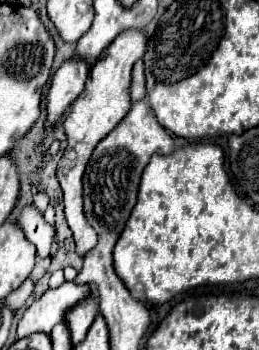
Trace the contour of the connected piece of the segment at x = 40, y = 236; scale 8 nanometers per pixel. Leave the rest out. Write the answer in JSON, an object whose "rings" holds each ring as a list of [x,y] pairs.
{"rings":[[[28,206],[28,208],[22,210],[22,214],[20,214],[20,218],[16,220],[16,224],[24,230],[26,238],[36,246],[38,256],[48,258],[54,230],[52,230],[52,226],[44,220],[44,214],[38,212],[34,206]]]}

